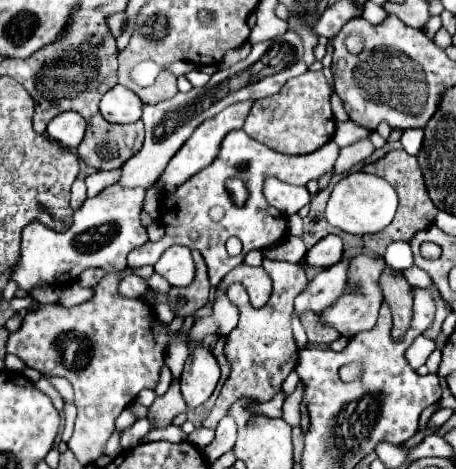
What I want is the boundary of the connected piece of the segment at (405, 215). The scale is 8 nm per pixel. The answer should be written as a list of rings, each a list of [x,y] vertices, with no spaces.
[[[393,150],[389,154],[385,154],[381,160],[377,160],[375,164],[365,164],[363,172],[381,176],[383,180],[387,180],[395,188],[395,192],[399,196],[399,208],[397,208],[395,220],[387,228],[383,228],[381,232],[369,234],[367,238],[363,238],[363,246],[367,250],[371,250],[377,256],[383,256],[389,244],[393,244],[397,240],[409,242],[419,230],[425,230],[425,228],[429,228],[433,224],[437,208],[435,208],[435,204],[431,202],[431,198],[427,194],[427,188],[425,188],[423,176],[421,176],[421,168],[419,168],[415,156],[409,156],[405,150]]]

